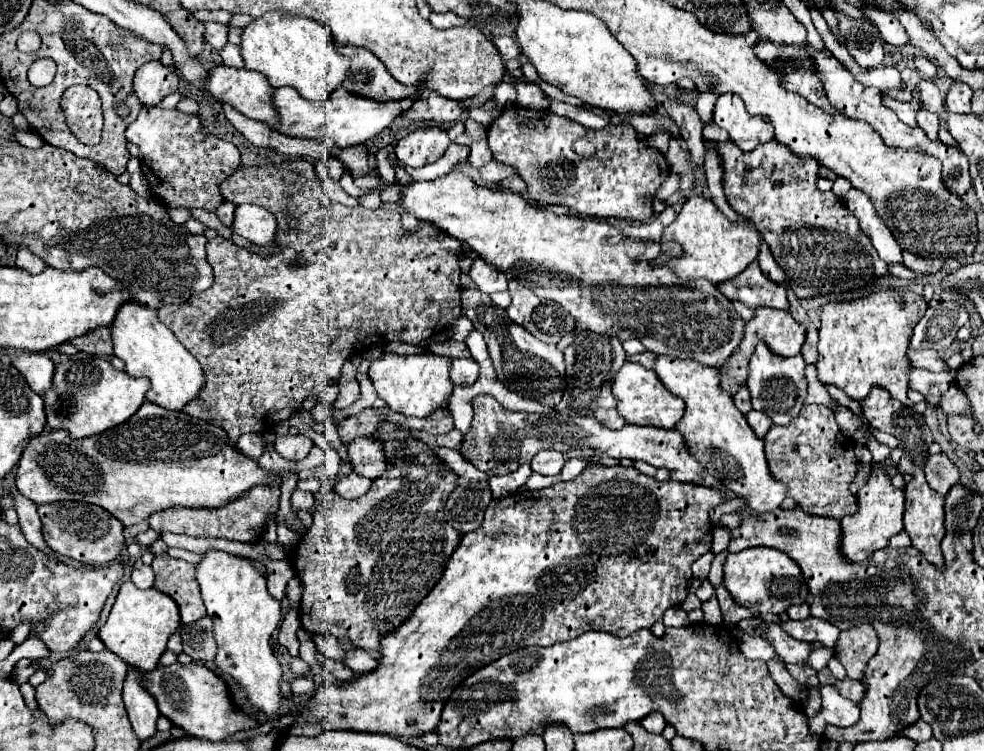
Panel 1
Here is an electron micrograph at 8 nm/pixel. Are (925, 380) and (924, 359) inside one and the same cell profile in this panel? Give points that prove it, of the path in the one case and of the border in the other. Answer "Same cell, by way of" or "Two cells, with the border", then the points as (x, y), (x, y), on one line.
Two cells, with the border (912, 368), (921, 368), (927, 371), (931, 371), (931, 373), (947, 373), (947, 375), (950, 375), (951, 378), (951, 387)

